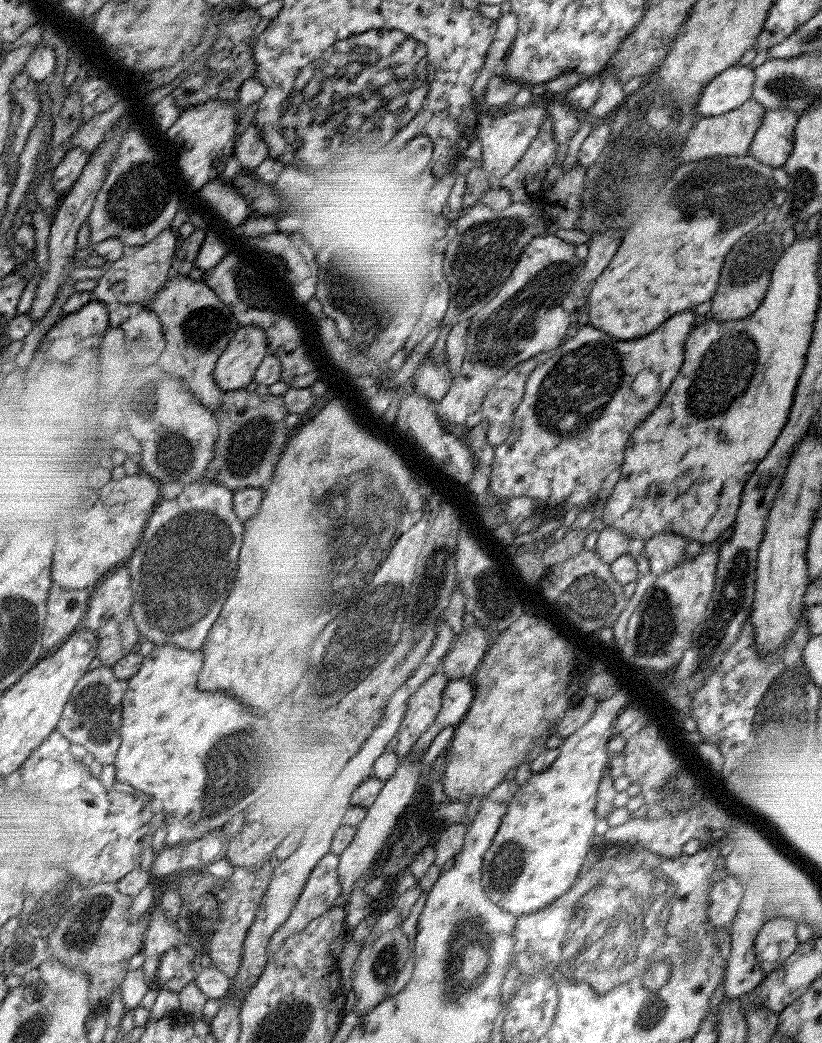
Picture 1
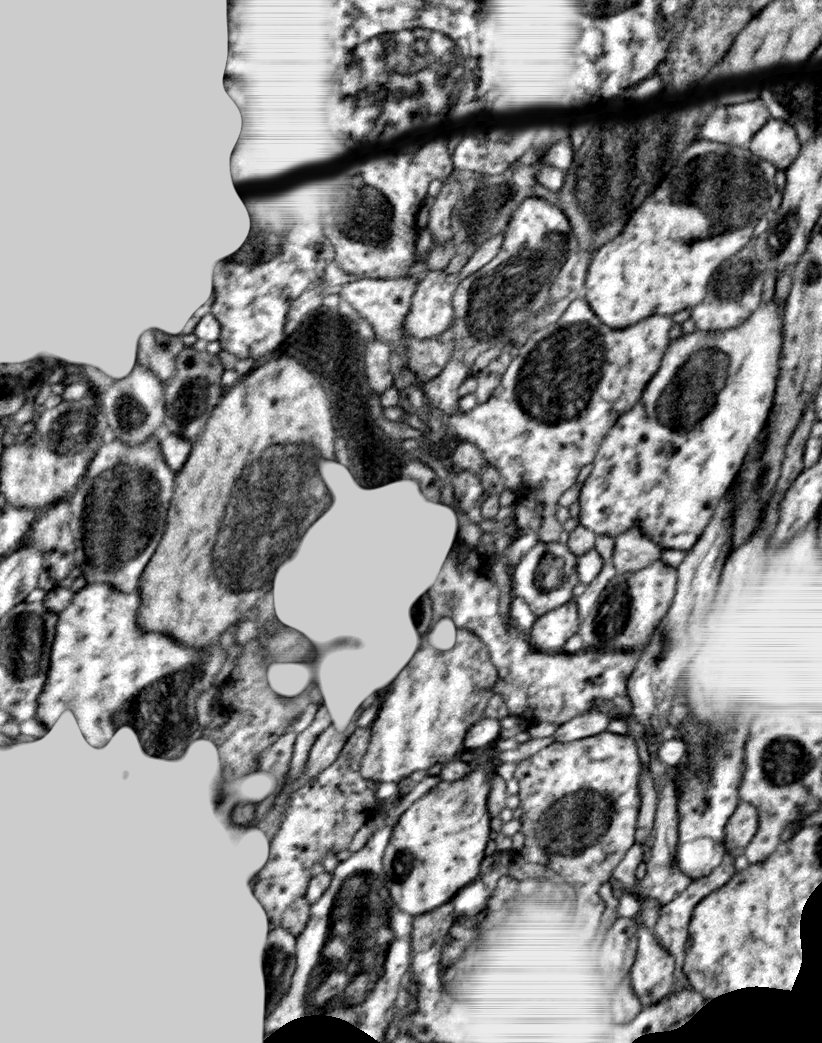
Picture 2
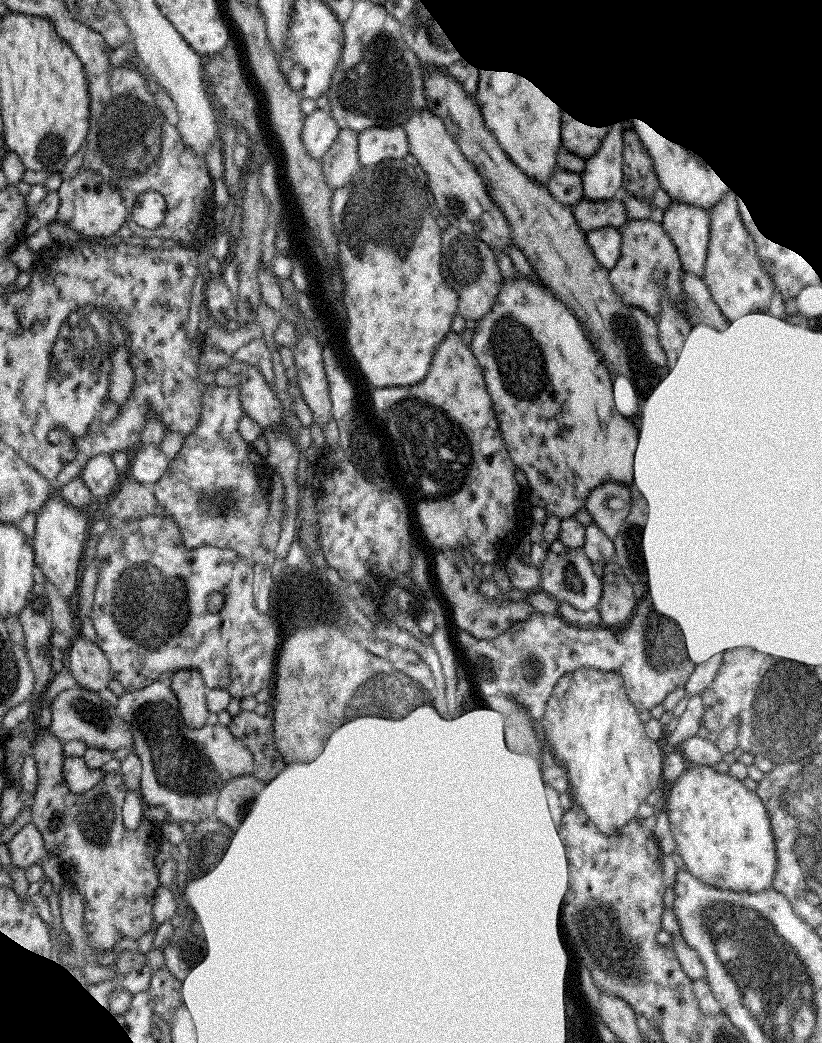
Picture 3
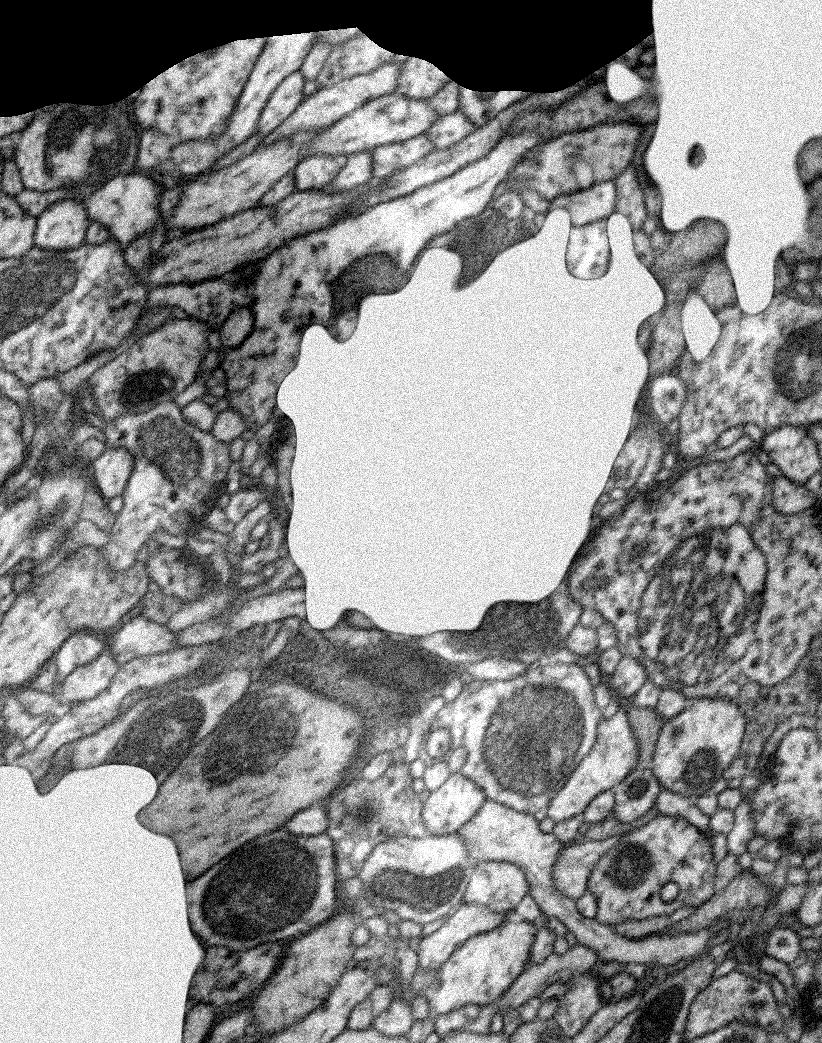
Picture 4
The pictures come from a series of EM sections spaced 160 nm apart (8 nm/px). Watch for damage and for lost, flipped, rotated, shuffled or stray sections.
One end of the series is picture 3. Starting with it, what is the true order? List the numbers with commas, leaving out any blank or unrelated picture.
3, 2, 1, 4

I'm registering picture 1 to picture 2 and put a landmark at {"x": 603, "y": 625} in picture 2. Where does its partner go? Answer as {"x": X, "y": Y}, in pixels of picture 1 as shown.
{"x": 635, "y": 640}

